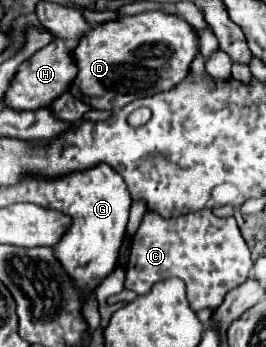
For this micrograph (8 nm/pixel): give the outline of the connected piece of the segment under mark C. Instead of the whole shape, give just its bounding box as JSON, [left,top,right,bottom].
[126,209,250,307]

